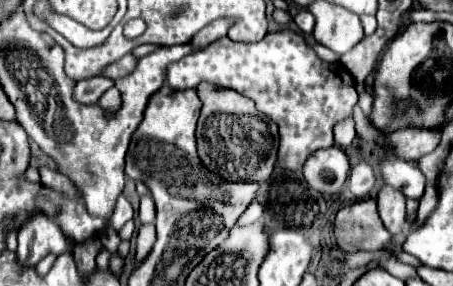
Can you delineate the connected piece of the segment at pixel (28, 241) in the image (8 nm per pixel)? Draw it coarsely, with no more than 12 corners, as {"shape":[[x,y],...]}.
{"shape":[[41,215],[19,229],[17,257],[37,265],[71,251],[59,227]]}

